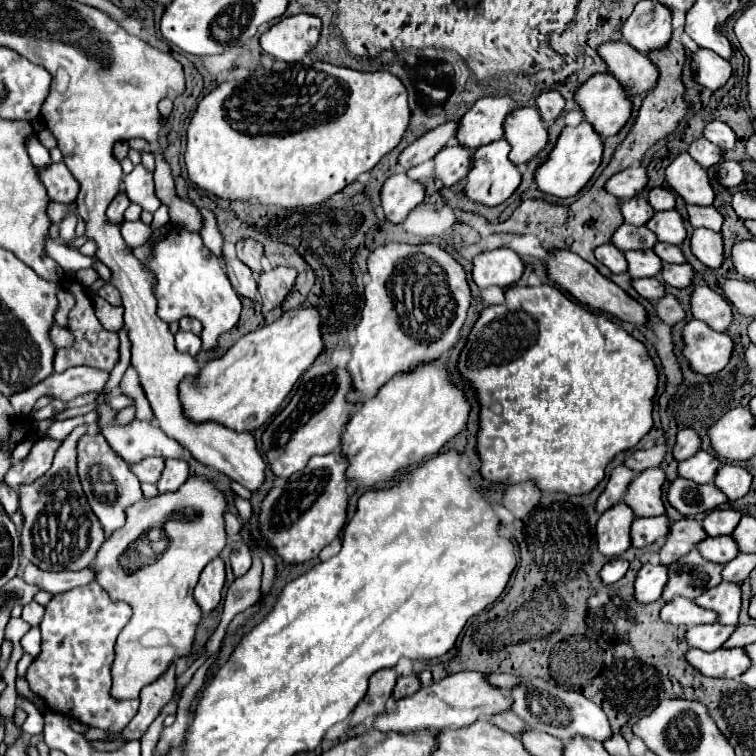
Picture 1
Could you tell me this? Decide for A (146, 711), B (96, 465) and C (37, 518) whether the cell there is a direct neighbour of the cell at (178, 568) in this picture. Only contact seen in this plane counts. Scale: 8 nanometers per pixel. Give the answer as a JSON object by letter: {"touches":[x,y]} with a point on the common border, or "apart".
{"A":{"touches":[155,680]},"B":{"touches":[125,517]},"C":{"touches":[97,552]}}

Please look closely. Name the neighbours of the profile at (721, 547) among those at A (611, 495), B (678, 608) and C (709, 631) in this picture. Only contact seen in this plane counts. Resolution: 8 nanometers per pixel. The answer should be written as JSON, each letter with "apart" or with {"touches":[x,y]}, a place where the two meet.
{"A":"apart","B":"apart","C":"apart"}

